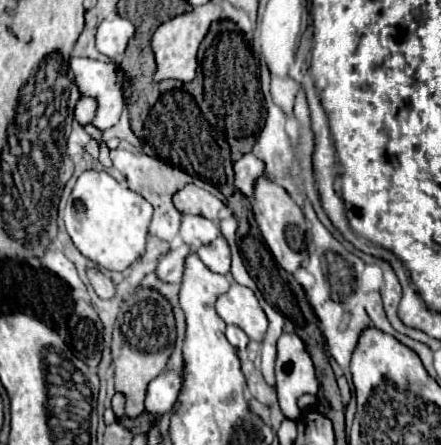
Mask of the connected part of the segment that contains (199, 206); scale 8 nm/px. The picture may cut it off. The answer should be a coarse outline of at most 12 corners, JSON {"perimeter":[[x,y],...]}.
{"perimeter":[[185,185],[173,197],[181,213],[217,221],[221,199],[197,185]]}

